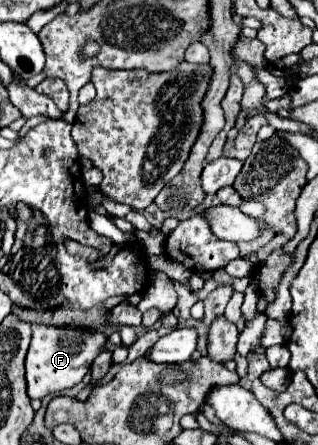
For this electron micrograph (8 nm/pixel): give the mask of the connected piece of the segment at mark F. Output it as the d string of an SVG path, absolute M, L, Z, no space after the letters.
M32 326L32 344L26 356L26 382L28 396L42 400L48 394L62 392L82 382L98 352L106 346L106 334L90 334L74 328Z

